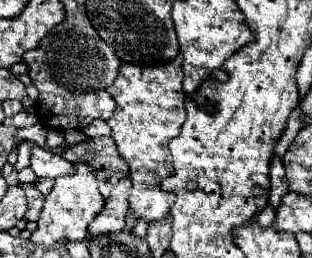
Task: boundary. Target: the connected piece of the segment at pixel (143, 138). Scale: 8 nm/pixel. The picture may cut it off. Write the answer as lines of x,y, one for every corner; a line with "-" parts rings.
176,55
174,59
154,67
122,63
118,77
108,87
108,93
118,105
108,119
108,125
120,155
130,165
130,207
136,211
136,215
144,215
148,221
162,219
174,203
174,195
164,193
160,189
160,181
172,175
168,141
180,135
180,127
186,121
186,93
182,91
182,79
182,55

